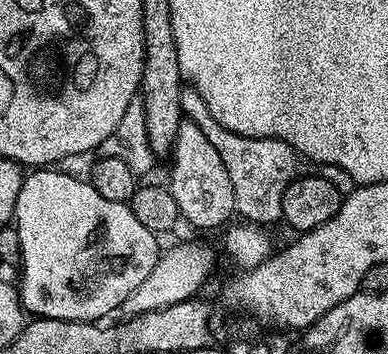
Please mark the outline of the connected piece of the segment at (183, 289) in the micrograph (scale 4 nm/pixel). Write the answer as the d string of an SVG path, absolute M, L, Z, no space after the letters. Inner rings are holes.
M182 241L171 249L163 248L158 255L156 267L148 271L144 283L120 303L117 312L123 318L129 319L139 317L148 311L160 311L172 307L172 303L184 303L185 301L197 298L202 289L202 284L210 277L214 269L214 257L198 241Z

